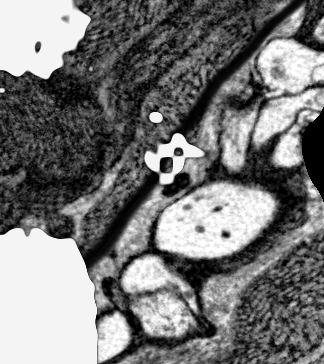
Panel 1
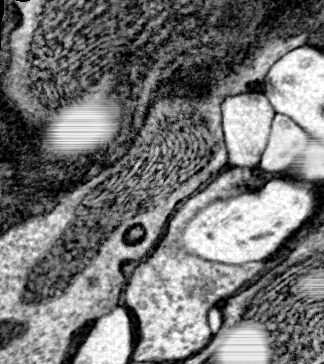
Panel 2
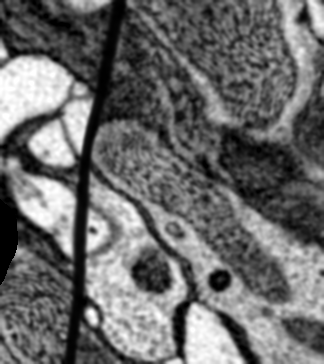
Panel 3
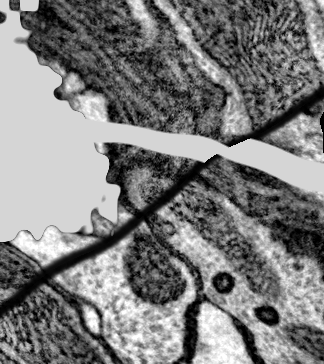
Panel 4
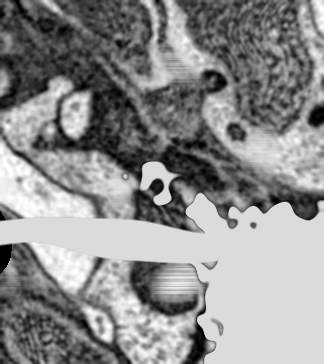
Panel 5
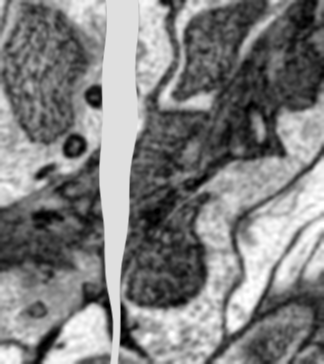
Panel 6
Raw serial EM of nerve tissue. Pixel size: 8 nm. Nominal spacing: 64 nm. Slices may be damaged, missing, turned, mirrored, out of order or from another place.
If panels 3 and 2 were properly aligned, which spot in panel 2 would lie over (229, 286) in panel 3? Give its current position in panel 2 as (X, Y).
(82, 288)

